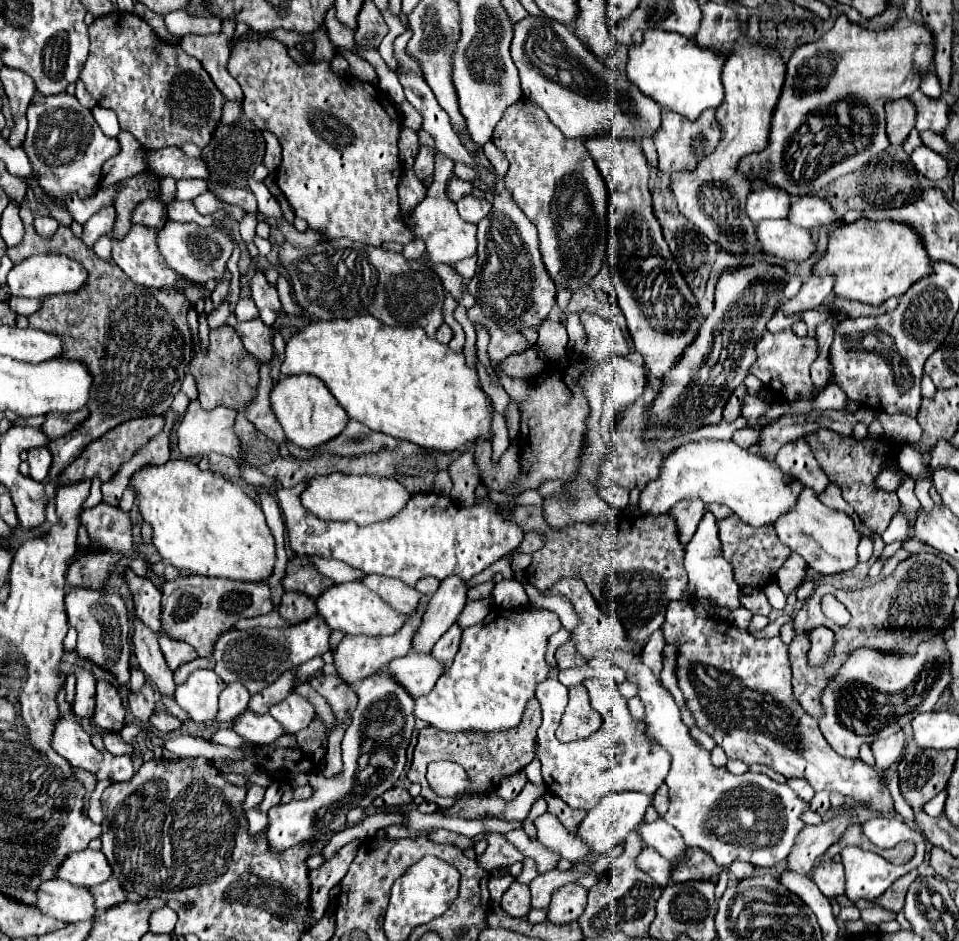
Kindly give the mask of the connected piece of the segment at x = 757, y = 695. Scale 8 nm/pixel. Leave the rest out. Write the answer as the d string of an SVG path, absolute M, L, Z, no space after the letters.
M685 591L681 599L667 605L661 631L665 645L675 645L677 657L673 673L679 689L685 695L687 709L695 717L697 727L709 733L715 743L725 749L729 759L761 763L789 779L807 779L815 791L839 791L843 797L851 797L851 801L857 805L867 805L875 811L893 811L893 799L883 785L883 773L873 771L861 759L841 759L841 755L837 755L821 735L817 721L811 715L805 715L803 707L793 697L787 645L781 641L781 637L757 639L727 619L721 623L719 617L701 617L695 613L695 595L689 591Z

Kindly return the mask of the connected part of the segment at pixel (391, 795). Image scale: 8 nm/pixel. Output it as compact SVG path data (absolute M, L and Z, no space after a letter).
M393 787L391 791L387 791L385 795L379 795L373 801L375 807L407 807L411 803L413 803L413 797L403 787Z

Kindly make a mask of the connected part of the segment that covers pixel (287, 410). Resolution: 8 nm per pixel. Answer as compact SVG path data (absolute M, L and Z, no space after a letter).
M313 375L281 377L269 397L271 397L271 409L277 421L281 423L287 439L303 449L311 449L315 445L321 445L337 437L337 433L345 429L345 423L349 419L343 407L337 403L337 399L325 387L325 383Z

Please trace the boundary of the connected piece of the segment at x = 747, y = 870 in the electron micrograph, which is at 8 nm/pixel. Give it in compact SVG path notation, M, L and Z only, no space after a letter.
M735 861L729 871L737 877L737 879L745 879L745 877L751 877L755 873L755 867L749 865L749 863L743 863L743 861Z

